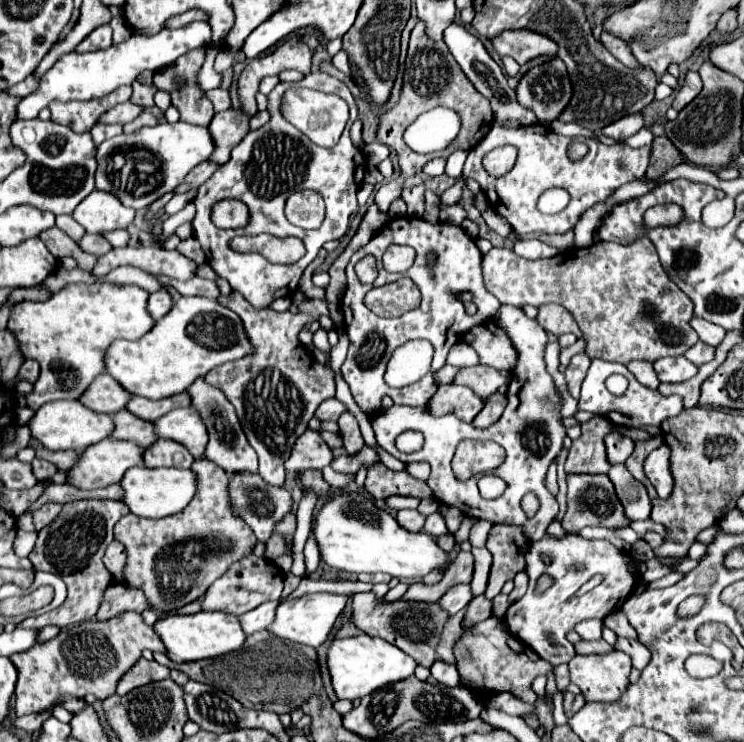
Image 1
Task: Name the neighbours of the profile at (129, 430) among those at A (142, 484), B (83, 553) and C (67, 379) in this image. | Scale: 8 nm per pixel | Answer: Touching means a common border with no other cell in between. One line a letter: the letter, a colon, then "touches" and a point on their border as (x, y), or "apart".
A: apart
B: apart
C: apart

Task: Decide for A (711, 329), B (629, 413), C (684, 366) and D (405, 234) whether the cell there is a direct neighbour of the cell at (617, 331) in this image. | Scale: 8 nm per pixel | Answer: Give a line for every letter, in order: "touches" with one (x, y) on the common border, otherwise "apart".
A: touches (698, 335)
B: touches (609, 360)
C: touches (677, 356)
D: touches (485, 286)

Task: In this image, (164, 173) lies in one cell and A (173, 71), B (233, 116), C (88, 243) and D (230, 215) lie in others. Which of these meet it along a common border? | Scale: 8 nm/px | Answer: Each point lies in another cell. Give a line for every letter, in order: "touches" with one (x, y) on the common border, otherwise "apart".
A: touches (192, 123)
B: touches (213, 141)
C: apart
D: apart

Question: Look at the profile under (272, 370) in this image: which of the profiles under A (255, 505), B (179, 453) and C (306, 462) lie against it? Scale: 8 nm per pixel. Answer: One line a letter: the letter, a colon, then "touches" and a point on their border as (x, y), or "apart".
A: touches (267, 482)
B: apart
C: touches (291, 449)

